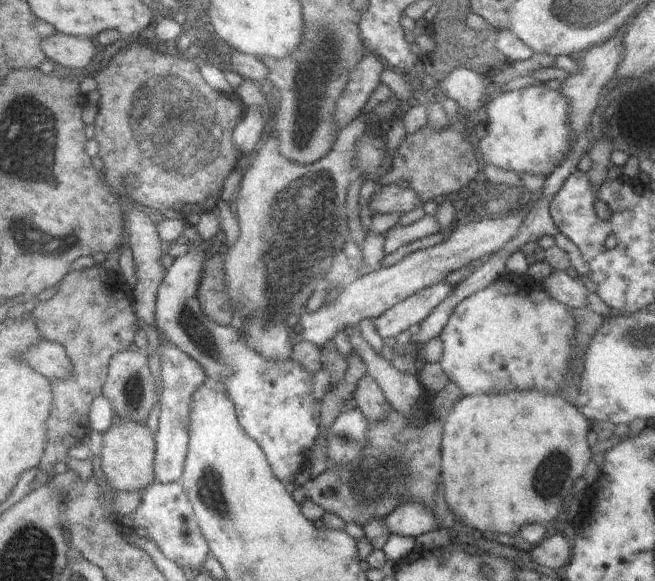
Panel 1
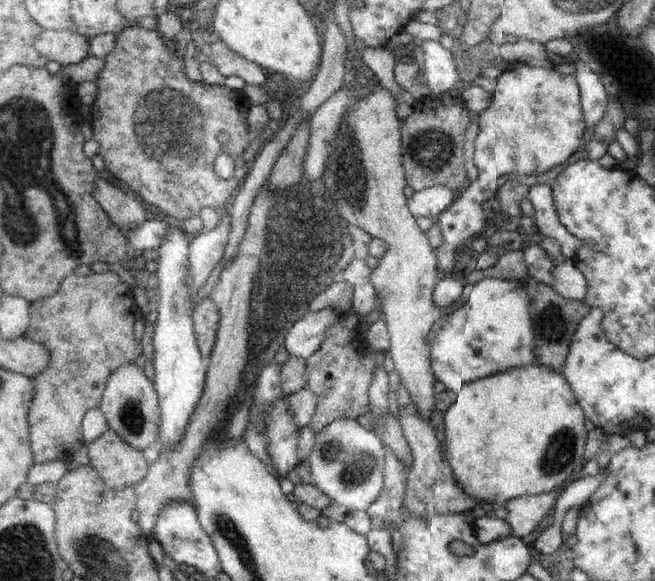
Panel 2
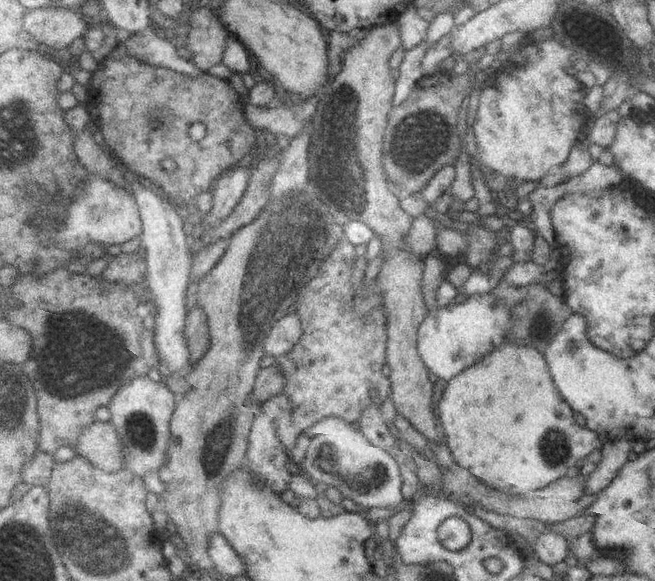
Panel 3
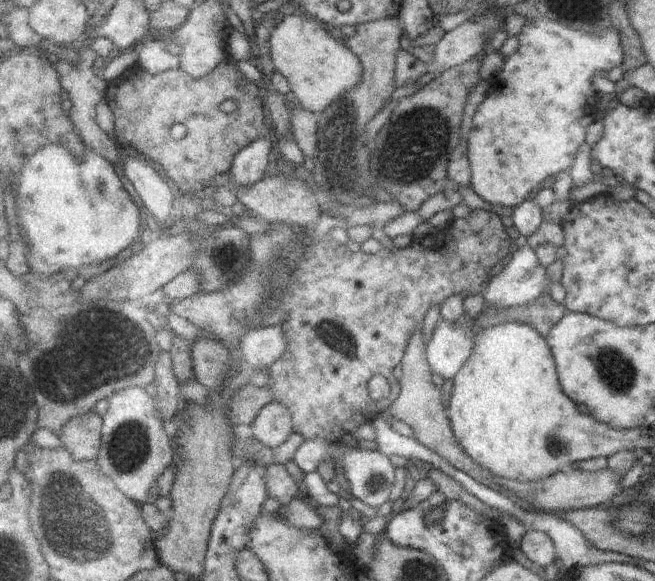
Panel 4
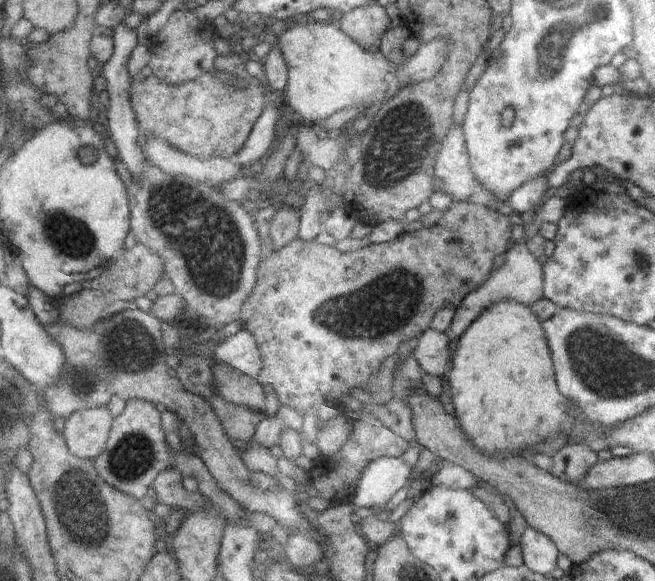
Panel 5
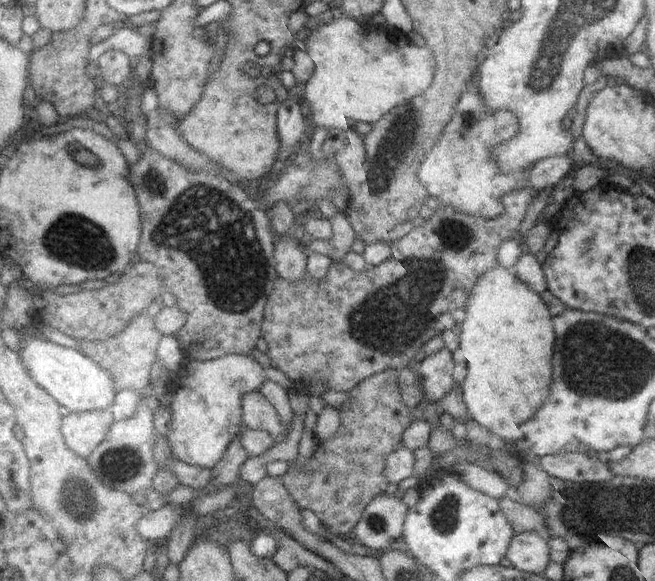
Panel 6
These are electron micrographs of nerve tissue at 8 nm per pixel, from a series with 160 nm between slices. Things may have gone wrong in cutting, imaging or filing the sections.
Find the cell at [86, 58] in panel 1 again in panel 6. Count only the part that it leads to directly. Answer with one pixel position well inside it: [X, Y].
[60, 6]

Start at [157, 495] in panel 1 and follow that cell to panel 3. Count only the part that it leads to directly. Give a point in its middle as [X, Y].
[227, 562]

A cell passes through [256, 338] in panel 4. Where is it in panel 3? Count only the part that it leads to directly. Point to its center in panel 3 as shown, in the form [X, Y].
[282, 340]

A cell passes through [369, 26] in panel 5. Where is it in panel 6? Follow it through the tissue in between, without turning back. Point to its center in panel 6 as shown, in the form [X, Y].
[362, 2]

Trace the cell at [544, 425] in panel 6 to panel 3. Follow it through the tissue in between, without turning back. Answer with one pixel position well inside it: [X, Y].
[641, 398]

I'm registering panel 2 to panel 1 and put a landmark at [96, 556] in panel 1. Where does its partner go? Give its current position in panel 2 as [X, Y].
[95, 563]

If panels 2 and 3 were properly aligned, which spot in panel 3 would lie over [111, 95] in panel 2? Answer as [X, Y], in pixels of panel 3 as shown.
[106, 86]

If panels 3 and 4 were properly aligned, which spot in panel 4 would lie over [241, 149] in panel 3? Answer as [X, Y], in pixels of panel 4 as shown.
[247, 151]

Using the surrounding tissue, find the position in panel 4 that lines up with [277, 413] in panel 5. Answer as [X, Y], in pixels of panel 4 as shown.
[270, 410]

